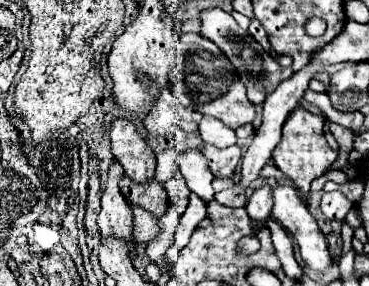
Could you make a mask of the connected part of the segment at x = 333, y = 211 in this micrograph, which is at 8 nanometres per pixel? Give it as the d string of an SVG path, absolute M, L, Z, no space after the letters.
M339 190L335 192L325 192L323 200L321 200L321 210L327 218L335 218L335 220L343 220L347 216L347 212L351 210L351 202L347 200L347 196Z

